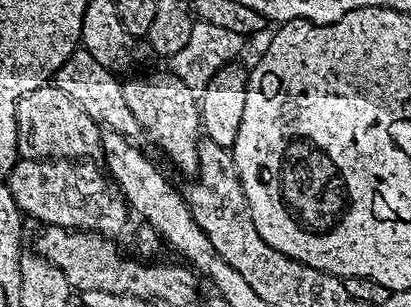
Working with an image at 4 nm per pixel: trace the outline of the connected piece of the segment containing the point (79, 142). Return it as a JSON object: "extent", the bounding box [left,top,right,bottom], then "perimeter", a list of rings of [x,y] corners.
{"extent":[16,84,101,160],"perimeter":[[[45,84],[34,92],[22,96],[16,106],[16,113],[19,133],[23,137],[24,134],[28,137],[28,146],[32,149],[33,159],[88,160],[101,145],[101,127],[84,111],[84,107],[65,94],[59,85]]]}

